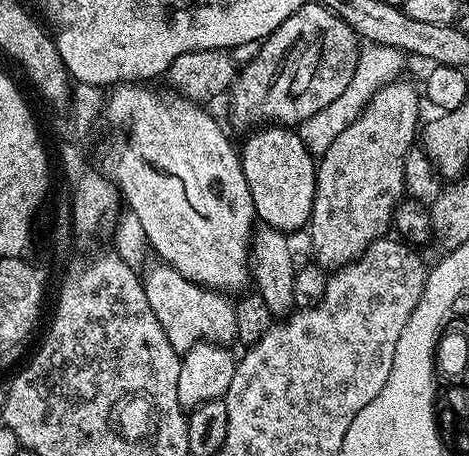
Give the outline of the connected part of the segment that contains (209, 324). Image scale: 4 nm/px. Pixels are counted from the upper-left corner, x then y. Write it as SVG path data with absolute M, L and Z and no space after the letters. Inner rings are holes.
M162 261L156 264L156 267L146 268L147 275L145 271L142 276L143 288L157 321L161 321L161 329L165 329L165 337L169 337L169 345L182 353L195 343L234 344L237 340L234 302L224 292L214 291L212 287L202 287L200 283L189 281L189 277L181 277L177 269L168 267Z

